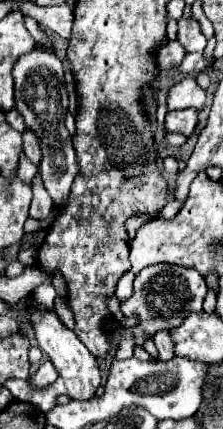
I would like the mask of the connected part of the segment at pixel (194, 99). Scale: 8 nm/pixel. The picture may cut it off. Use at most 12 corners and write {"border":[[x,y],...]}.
{"border":[[185,76],[167,94],[167,110],[201,110],[205,90]]}

